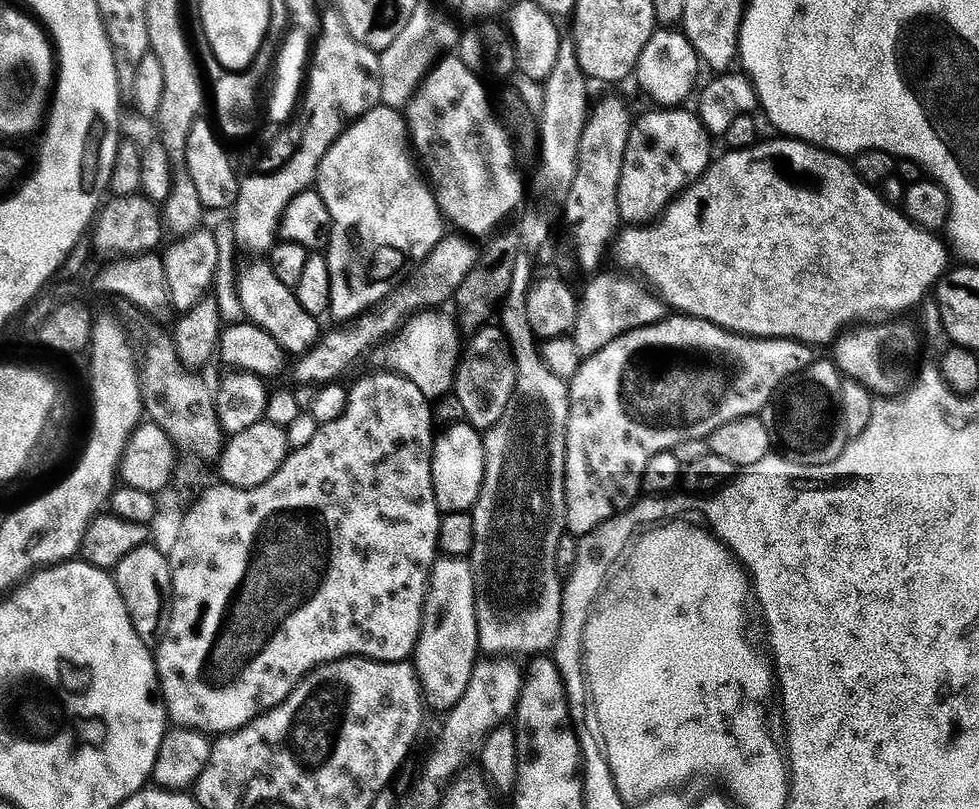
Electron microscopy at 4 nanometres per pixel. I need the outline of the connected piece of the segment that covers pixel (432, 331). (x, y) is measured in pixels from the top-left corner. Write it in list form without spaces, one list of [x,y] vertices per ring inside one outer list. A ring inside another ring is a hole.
[[[425,310],[412,316],[407,323],[395,335],[388,337],[378,348],[371,353],[370,360],[373,360],[377,369],[386,372],[397,372],[400,376],[405,376],[422,394],[426,394],[429,400],[439,401],[439,396],[444,396],[453,391],[456,382],[456,367],[460,364],[460,354],[462,351],[462,336],[459,331],[454,330],[440,317],[441,313],[436,310]]]

